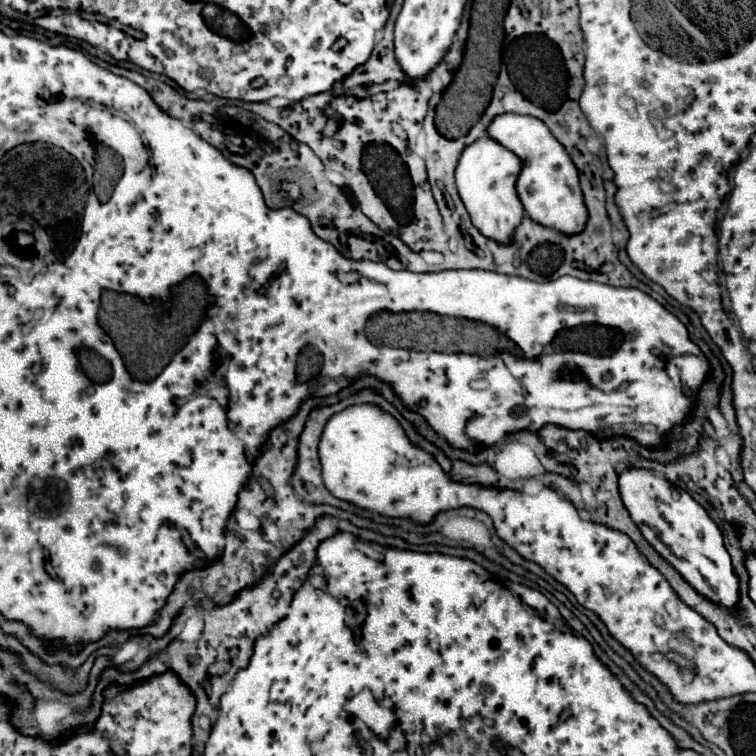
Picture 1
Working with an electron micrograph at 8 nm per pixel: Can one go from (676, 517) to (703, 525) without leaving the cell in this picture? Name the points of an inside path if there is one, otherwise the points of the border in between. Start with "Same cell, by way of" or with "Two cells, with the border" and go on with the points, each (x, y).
Same cell, by way of (691, 519)

